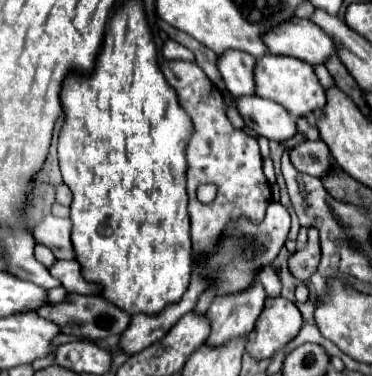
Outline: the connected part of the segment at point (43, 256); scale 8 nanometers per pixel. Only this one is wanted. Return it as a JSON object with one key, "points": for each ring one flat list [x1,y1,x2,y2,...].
{"points":[[38,244,38,246,36,246,34,256,36,256,36,260,38,260,38,262,42,262,46,268,52,268,52,266,54,266,54,262,56,262,56,256,52,254,52,250,48,250,48,248,46,248,46,246,42,246,42,244]]}

